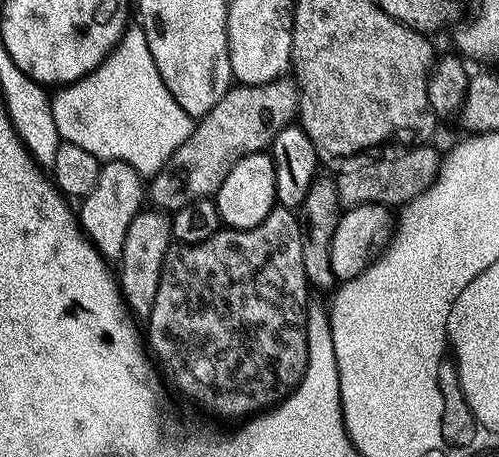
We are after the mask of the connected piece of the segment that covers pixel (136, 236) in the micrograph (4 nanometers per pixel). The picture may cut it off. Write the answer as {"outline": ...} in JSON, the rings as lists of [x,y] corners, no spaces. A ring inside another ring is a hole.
{"outline":[[[143,208],[131,220],[123,244],[119,247],[119,254],[121,254],[121,274],[119,270],[121,297],[128,311],[134,317],[148,317],[155,302],[155,292],[159,292],[159,276],[163,268],[163,260],[174,241],[170,219],[168,213],[158,212],[153,208]]]}

